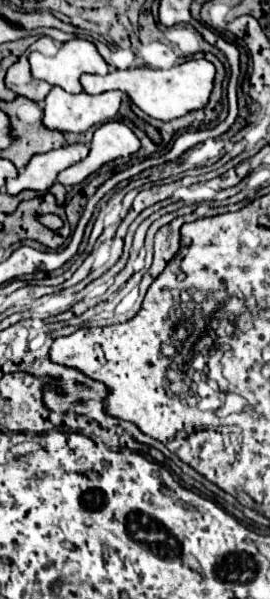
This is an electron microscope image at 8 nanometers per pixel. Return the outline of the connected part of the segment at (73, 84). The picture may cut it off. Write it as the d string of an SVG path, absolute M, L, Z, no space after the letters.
M71 39L61 45L55 55L43 55L33 51L29 55L31 73L35 79L43 79L51 85L59 85L67 93L81 93L79 77L83 73L107 75L109 65L103 61L93 43L85 39Z

